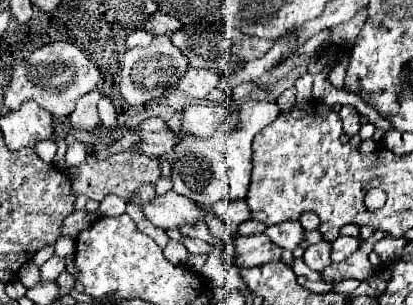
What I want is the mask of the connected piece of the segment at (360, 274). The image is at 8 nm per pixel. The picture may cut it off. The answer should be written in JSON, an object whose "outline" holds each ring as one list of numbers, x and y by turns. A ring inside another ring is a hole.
{"outline":[[375,232,374,236,362,240,358,250,352,256,348,256,344,262,330,264,328,268,324,268,322,280,324,282,334,282,334,284,340,282,340,280,346,280,346,278,366,280,372,274,372,268,370,268,370,262,368,262,368,254,374,250,374,244,386,236,387,234,384,234,384,232]]}

